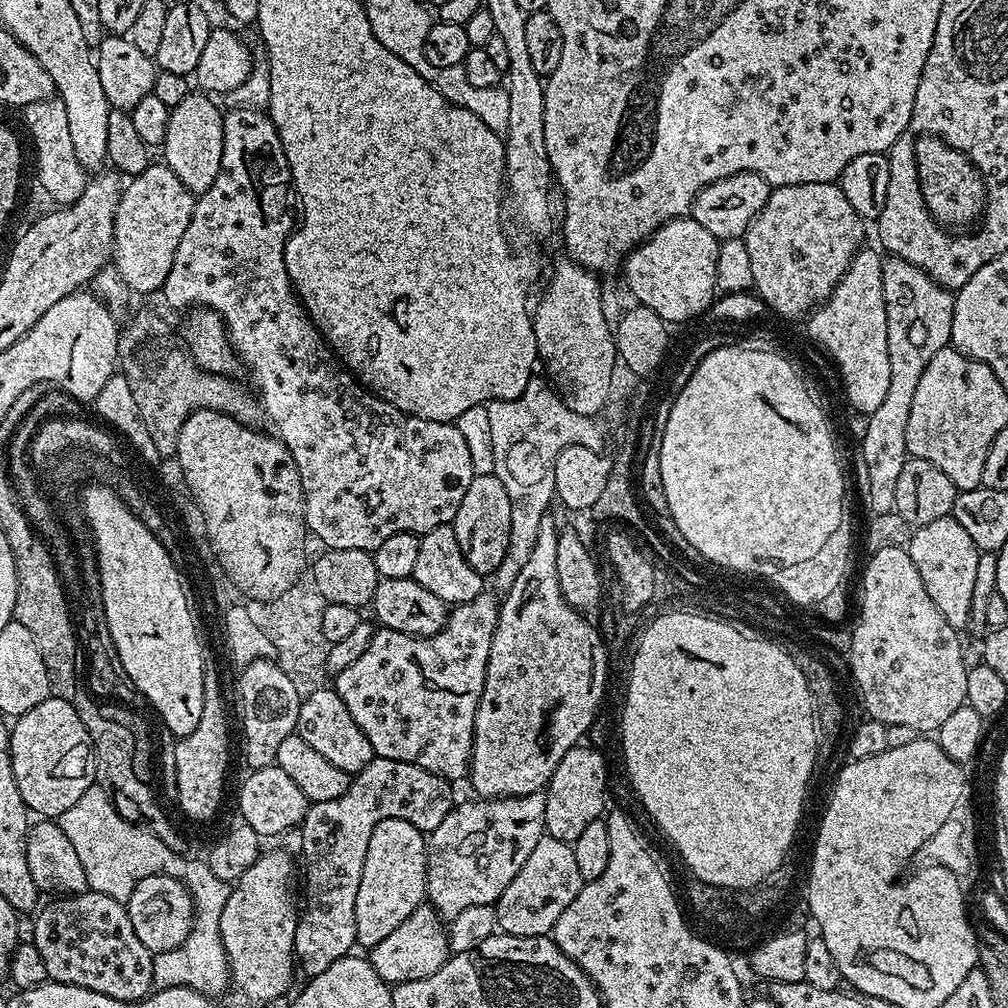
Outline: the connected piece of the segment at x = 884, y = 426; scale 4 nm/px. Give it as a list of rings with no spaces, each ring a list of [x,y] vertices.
[[[889,255],[882,266],[882,298],[886,298],[886,346],[890,354],[890,386],[886,399],[878,410],[867,413],[868,425],[864,439],[859,441],[860,456],[864,459],[864,472],[868,475],[868,489],[864,504],[872,516],[886,514],[895,509],[894,486],[902,466],[908,461],[906,426],[910,418],[910,402],[918,390],[922,370],[938,354],[949,347],[954,322],[955,295],[938,282],[934,282],[918,266],[900,256]]]

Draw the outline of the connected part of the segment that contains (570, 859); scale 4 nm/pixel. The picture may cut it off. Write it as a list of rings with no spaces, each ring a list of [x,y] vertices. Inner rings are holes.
[[[545,834],[534,846],[530,858],[522,870],[514,874],[514,882],[502,890],[494,905],[496,924],[505,936],[547,936],[552,927],[562,918],[562,910],[578,898],[585,886],[582,874],[578,874],[578,862],[574,859],[571,844],[558,842],[558,838]]]

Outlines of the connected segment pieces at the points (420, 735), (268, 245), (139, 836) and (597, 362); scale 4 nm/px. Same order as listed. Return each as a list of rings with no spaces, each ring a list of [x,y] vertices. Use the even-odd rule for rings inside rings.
[[[485,590],[465,604],[451,609],[444,628],[433,636],[411,636],[398,630],[380,628],[373,631],[370,646],[358,662],[335,673],[334,687],[346,702],[354,722],[362,726],[376,756],[406,762],[438,774],[443,780],[457,782],[469,775],[474,742],[474,718],[484,689],[484,671],[490,658],[490,642],[498,622],[500,605],[491,591]]]
[[[234,108],[224,112],[224,133],[222,134],[222,166],[218,170],[218,178],[214,178],[214,186],[210,186],[210,190],[199,193],[196,196],[196,205],[192,211],[192,217],[190,218],[190,226],[186,226],[186,234],[182,234],[182,242],[178,242],[178,250],[174,250],[174,262],[170,266],[170,274],[166,274],[166,282],[162,289],[162,297],[172,308],[184,308],[187,309],[189,306],[203,306],[205,308],[211,308],[213,312],[218,313],[220,317],[224,320],[224,327],[228,330],[228,338],[232,342],[232,347],[236,350],[236,355],[238,357],[239,363],[244,364],[248,368],[252,368],[252,376],[256,379],[256,384],[260,387],[260,394],[258,393],[258,400],[262,405],[262,412],[265,417],[269,416],[272,419],[272,424],[276,429],[274,429],[275,435],[282,441],[283,444],[290,450],[290,454],[294,458],[294,462],[298,466],[298,474],[300,475],[300,485],[304,491],[304,523],[306,525],[307,531],[312,532],[317,536],[318,539],[324,543],[323,547],[325,549],[337,548],[338,550],[362,550],[363,552],[375,552],[378,546],[382,546],[382,542],[386,542],[386,538],[390,538],[390,534],[402,534],[403,532],[414,532],[417,534],[423,534],[434,530],[438,526],[443,524],[452,524],[455,518],[455,515],[458,514],[458,506],[462,503],[462,498],[466,495],[466,490],[469,489],[472,479],[474,477],[471,470],[471,460],[470,460],[470,451],[469,447],[466,446],[466,441],[462,438],[462,434],[459,433],[458,429],[455,426],[455,423],[445,422],[443,420],[427,420],[421,416],[411,416],[406,414],[402,410],[398,410],[390,402],[380,399],[379,396],[373,394],[369,389],[365,388],[347,368],[344,367],[343,363],[334,355],[331,348],[328,347],[323,336],[320,335],[316,325],[312,323],[312,320],[308,317],[308,313],[304,310],[304,305],[300,303],[294,289],[292,286],[292,280],[288,276],[288,271],[286,270],[286,258],[284,257],[284,242],[286,239],[286,231],[284,232],[284,224],[280,221],[280,216],[276,212],[268,212],[271,208],[276,208],[280,204],[280,199],[284,196],[284,184],[286,188],[286,180],[280,176],[275,176],[272,172],[267,172],[264,169],[264,160],[260,157],[260,151],[263,148],[273,148],[273,150],[279,149],[280,139],[276,133],[275,126],[272,125],[272,117],[268,115],[267,111],[257,110],[254,108]]]
[[[94,786],[86,790],[86,794],[70,806],[70,810],[59,816],[58,823],[74,845],[78,862],[82,862],[82,870],[86,870],[91,891],[126,902],[130,894],[134,894],[134,886],[138,886],[142,874],[169,876],[186,886],[196,917],[192,919],[192,929],[182,946],[155,953],[153,985],[157,989],[189,988],[206,996],[219,997],[230,984],[228,955],[224,949],[224,935],[220,932],[220,919],[226,898],[230,898],[232,893],[232,884],[218,878],[218,874],[214,874],[203,859],[191,860],[191,855],[170,850],[162,838],[122,818],[105,788]]]
[[[563,259],[553,266],[544,297],[534,304],[532,325],[536,354],[566,407],[574,410],[574,414],[594,418],[612,396],[611,374],[618,363],[614,328],[604,313],[597,277],[575,260]]]

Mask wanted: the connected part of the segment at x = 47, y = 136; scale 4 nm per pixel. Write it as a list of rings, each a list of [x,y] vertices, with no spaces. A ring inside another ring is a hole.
[[[52,97],[42,102],[23,105],[24,122],[32,138],[38,162],[38,180],[41,191],[55,204],[60,206],[60,196],[72,196],[74,201],[82,196],[89,177],[86,170],[74,156],[74,144],[71,141],[70,124],[67,121],[64,100]]]

